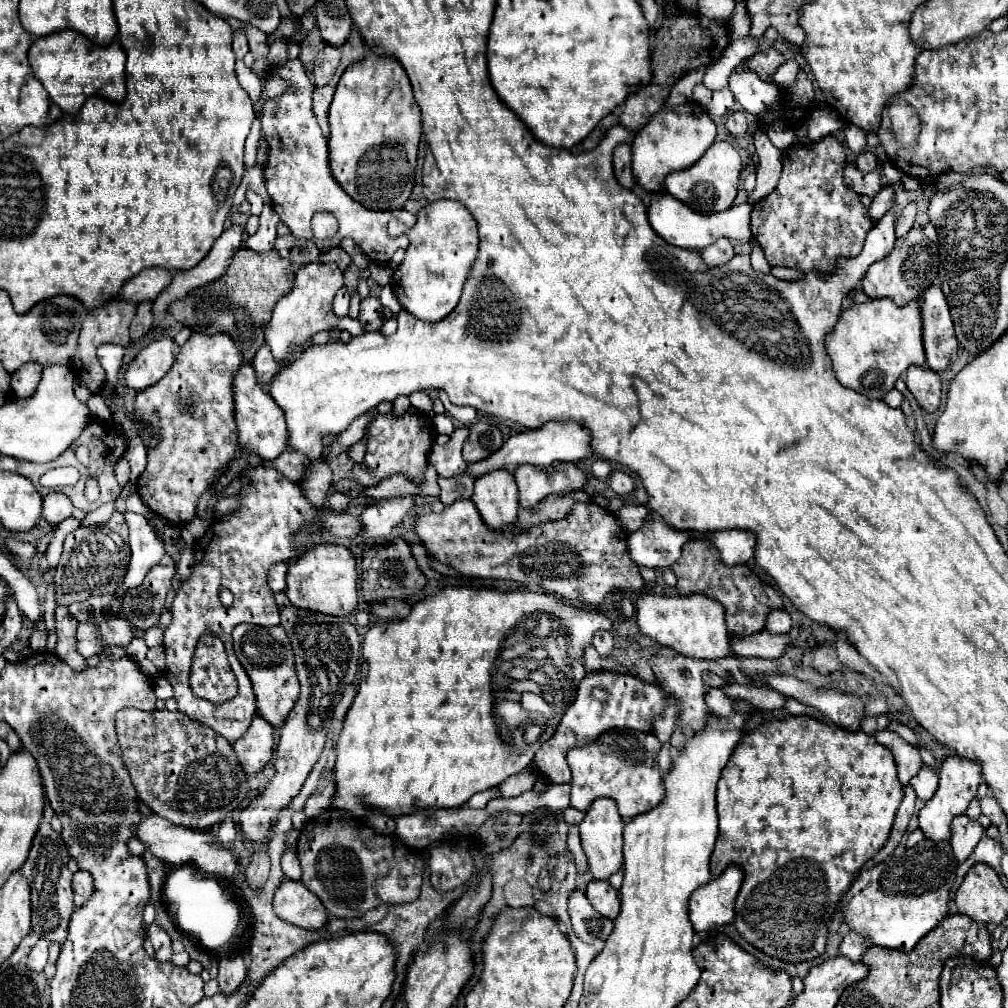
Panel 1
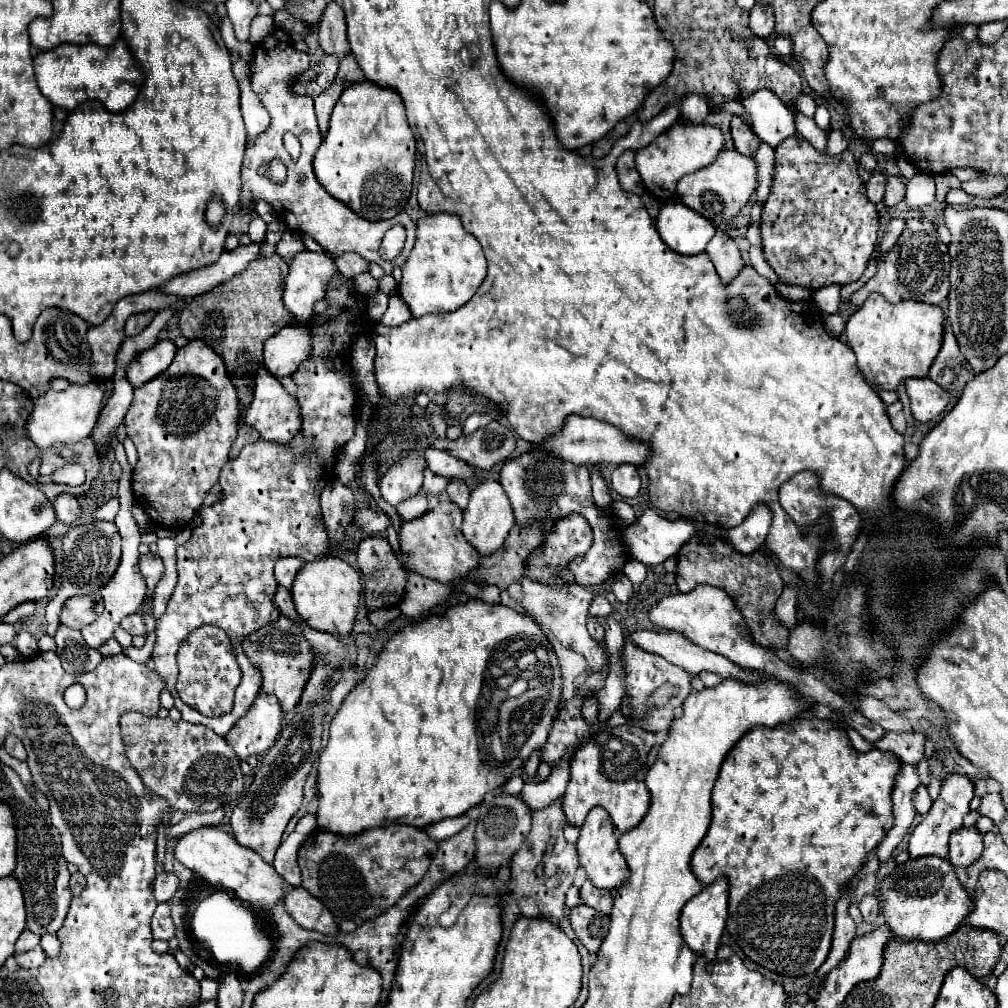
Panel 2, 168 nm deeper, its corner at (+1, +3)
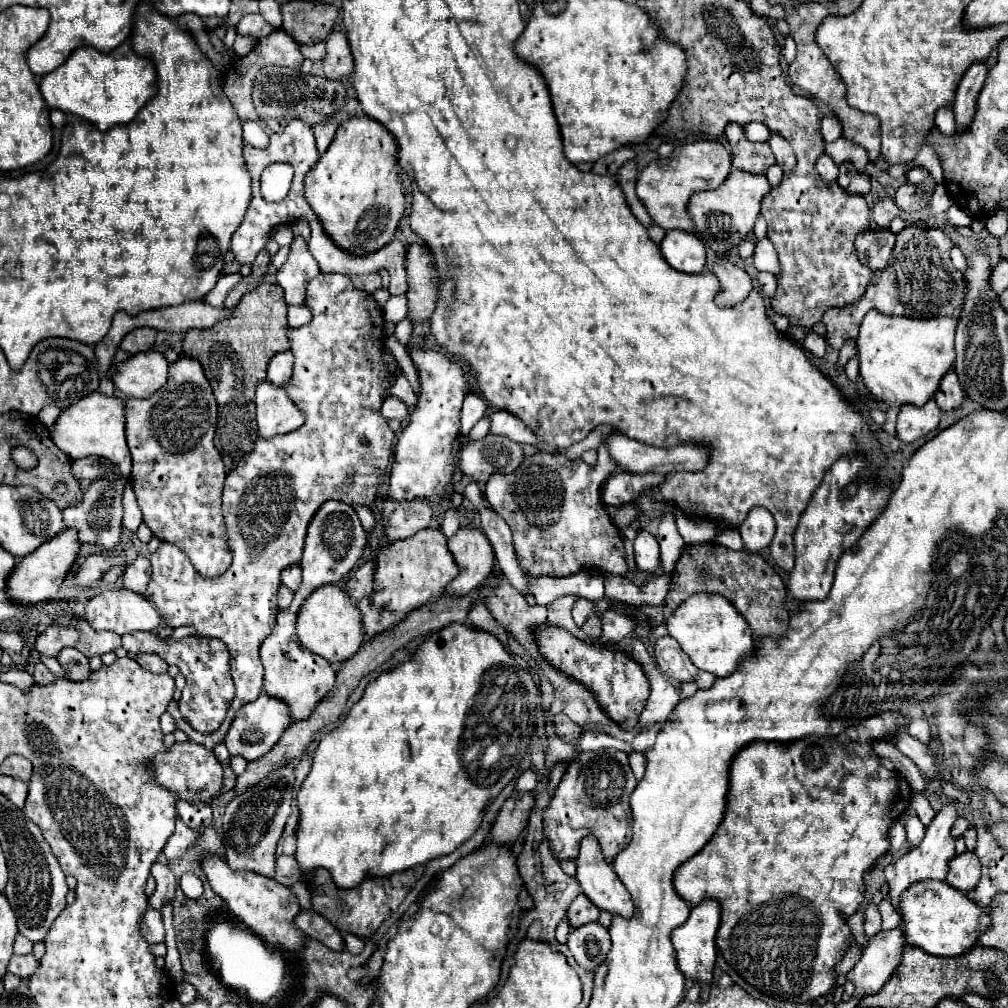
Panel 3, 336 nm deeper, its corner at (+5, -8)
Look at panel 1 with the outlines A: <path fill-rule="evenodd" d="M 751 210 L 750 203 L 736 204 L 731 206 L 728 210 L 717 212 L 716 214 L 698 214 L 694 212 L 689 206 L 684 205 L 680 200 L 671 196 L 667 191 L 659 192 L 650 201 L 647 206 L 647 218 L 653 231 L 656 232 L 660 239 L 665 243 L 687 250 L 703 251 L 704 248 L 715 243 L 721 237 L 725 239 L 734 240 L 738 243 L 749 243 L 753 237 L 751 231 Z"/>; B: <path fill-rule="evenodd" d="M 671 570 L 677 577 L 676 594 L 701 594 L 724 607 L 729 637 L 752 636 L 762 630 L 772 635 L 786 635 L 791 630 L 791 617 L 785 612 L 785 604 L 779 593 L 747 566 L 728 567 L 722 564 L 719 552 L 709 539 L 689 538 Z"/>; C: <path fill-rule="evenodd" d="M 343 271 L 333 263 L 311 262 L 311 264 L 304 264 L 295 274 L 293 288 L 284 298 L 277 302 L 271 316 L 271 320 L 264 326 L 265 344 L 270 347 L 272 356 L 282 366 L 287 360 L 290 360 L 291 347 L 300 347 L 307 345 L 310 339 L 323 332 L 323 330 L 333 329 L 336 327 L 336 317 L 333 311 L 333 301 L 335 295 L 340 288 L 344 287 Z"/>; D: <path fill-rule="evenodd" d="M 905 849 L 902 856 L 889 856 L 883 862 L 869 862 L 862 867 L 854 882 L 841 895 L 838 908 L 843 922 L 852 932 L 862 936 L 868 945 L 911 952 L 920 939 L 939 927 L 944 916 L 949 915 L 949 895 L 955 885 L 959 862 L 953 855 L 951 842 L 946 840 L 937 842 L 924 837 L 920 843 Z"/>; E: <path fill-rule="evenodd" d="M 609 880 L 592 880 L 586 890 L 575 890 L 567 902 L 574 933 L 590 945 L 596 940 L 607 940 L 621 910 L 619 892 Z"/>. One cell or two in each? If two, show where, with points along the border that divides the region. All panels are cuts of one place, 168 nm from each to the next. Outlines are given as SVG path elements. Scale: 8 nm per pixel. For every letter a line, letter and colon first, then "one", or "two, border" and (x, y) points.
A: one
B: two, border (784, 609), (774, 609), (765, 618), (763, 629)
C: one
D: one
E: two, border (585, 891), (584, 895), (589, 903), (612, 921)

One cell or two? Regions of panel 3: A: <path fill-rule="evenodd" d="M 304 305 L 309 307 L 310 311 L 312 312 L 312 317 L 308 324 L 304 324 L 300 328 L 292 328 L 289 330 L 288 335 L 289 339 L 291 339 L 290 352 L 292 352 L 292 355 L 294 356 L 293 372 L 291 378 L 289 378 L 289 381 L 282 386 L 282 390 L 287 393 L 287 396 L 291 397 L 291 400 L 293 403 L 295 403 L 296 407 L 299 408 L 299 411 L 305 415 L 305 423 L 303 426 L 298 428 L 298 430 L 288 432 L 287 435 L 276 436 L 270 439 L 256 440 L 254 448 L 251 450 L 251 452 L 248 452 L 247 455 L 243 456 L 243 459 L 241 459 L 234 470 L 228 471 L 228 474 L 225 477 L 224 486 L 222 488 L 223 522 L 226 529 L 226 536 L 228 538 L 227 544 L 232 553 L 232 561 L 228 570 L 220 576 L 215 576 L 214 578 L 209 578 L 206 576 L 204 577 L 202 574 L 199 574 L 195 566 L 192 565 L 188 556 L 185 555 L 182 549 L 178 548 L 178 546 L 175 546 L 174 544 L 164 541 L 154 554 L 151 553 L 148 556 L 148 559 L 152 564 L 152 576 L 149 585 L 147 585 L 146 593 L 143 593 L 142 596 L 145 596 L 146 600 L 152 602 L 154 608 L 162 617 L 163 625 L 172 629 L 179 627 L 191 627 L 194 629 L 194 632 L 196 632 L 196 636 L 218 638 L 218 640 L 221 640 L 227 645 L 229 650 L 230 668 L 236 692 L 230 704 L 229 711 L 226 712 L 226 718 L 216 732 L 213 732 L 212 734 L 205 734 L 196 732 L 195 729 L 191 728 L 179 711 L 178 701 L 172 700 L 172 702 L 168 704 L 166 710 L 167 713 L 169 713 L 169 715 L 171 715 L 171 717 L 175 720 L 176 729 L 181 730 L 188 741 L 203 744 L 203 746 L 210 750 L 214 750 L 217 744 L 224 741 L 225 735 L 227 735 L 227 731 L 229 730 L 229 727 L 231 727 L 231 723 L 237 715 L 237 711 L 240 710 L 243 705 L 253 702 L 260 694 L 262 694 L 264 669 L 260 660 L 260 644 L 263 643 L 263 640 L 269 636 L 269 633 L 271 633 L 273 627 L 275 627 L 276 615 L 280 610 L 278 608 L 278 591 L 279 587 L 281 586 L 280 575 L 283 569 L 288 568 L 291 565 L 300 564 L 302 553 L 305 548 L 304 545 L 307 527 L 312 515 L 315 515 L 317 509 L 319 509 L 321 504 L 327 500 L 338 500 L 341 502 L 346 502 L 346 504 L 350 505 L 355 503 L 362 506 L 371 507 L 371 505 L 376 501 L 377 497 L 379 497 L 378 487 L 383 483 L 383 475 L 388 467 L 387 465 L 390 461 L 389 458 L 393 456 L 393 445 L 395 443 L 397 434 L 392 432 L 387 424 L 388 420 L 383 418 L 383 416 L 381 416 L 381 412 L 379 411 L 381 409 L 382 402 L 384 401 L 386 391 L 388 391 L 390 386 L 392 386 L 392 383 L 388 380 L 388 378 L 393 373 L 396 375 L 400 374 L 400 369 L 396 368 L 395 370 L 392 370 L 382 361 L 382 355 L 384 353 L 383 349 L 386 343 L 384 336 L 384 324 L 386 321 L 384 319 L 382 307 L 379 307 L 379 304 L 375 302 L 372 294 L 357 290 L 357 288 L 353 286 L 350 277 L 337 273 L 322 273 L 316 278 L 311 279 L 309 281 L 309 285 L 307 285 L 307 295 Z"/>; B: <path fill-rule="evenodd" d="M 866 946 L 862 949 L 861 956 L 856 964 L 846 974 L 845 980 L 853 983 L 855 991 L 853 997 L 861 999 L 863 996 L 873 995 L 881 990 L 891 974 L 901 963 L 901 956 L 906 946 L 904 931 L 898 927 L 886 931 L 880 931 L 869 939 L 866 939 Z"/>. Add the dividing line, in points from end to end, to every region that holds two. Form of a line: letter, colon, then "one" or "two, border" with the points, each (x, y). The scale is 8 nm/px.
A: one
B: one

